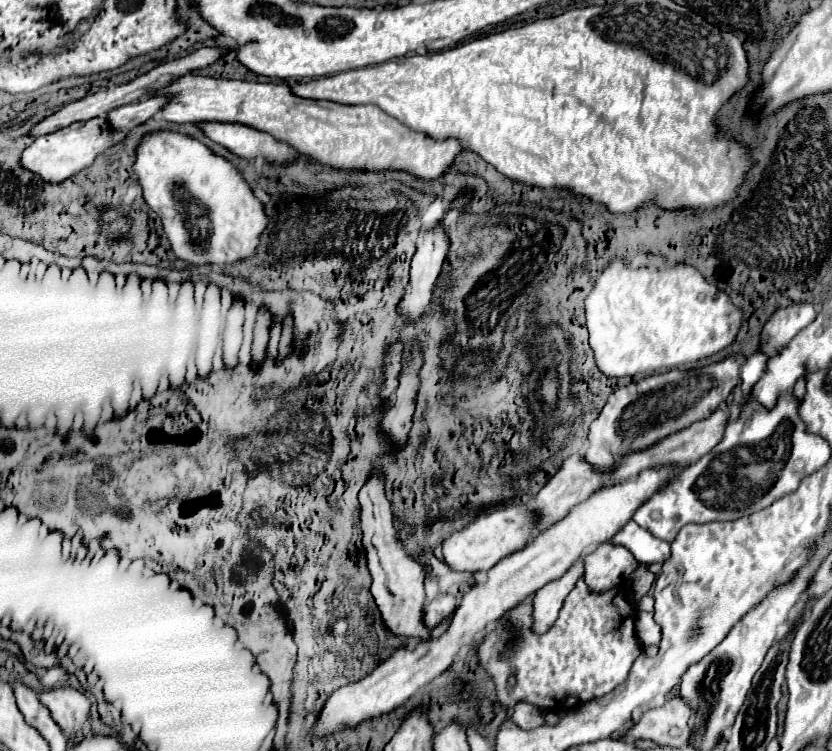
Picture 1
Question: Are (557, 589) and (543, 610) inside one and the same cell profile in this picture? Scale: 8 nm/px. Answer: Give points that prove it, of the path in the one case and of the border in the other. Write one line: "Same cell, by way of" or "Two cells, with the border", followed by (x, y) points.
Same cell, by way of (548, 599)

